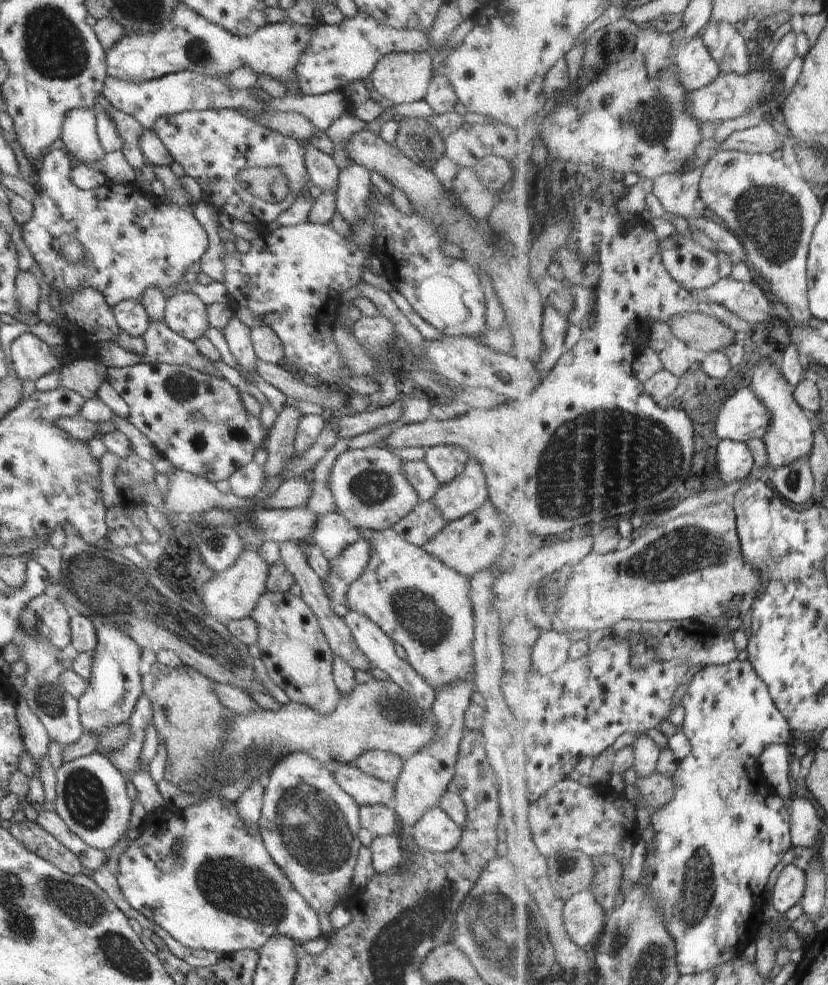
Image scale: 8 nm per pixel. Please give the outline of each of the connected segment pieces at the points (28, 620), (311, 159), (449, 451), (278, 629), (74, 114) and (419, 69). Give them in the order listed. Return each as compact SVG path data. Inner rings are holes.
M50 592L28 600L18 614L18 625L28 636L42 636L58 650L71 644L70 616L65 605Z
M311 142L304 146L304 164L309 178L323 192L334 192L338 188L339 168L327 154L320 152Z
M440 445L425 448L424 462L440 485L448 484L465 470L468 454L458 446Z
M267 591L260 597L249 618L258 622L260 659L272 682L284 690L291 702L308 704L318 714L333 712L340 700L332 677L333 653L312 610L289 591Z
M90 108L70 110L62 124L60 140L65 150L79 161L102 162L105 152L98 142L96 114Z
M398 52L382 56L371 79L380 96L399 105L423 100L433 75L432 58L427 52Z

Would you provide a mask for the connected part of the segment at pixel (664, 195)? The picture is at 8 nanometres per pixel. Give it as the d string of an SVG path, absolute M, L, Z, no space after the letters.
M696 168L689 173L666 174L655 180L654 194L668 214L690 218L704 218L698 211L701 198L701 182L705 168Z

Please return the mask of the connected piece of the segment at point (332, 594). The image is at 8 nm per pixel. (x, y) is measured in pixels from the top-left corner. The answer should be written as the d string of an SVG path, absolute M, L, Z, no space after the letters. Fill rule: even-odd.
M359 541L346 548L339 557L330 560L330 574L324 580L324 592L330 600L330 608L343 618L350 612L346 590L366 569L370 560L370 542Z

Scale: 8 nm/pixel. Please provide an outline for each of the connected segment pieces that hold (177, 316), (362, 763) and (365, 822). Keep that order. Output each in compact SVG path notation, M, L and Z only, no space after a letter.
M179 291L165 301L163 317L166 326L194 343L209 328L207 305L193 293Z
M373 749L358 756L358 759L354 760L351 765L372 778L394 785L402 771L402 762L403 759L398 756Z
M371 805L359 808L361 827L369 830L374 837L397 836L399 821L391 805Z

